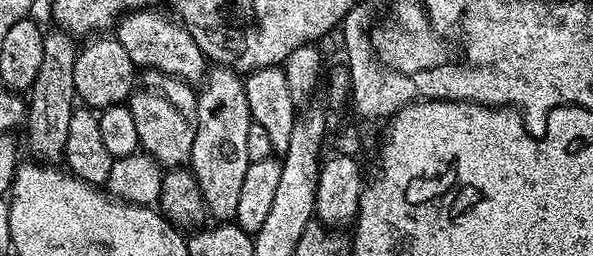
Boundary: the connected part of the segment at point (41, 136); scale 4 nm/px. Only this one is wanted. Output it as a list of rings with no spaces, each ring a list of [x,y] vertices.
[[[59,27],[49,28],[42,43],[42,67],[34,75],[30,96],[26,101],[26,130],[28,129],[28,149],[40,163],[56,163],[64,156],[66,131],[70,131],[70,115],[77,100],[74,87],[74,63],[78,45]]]

